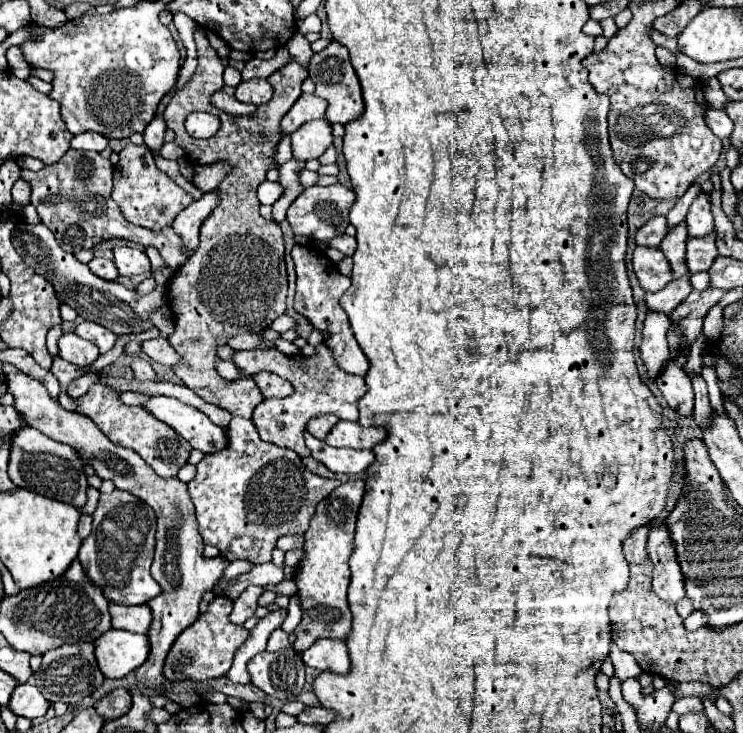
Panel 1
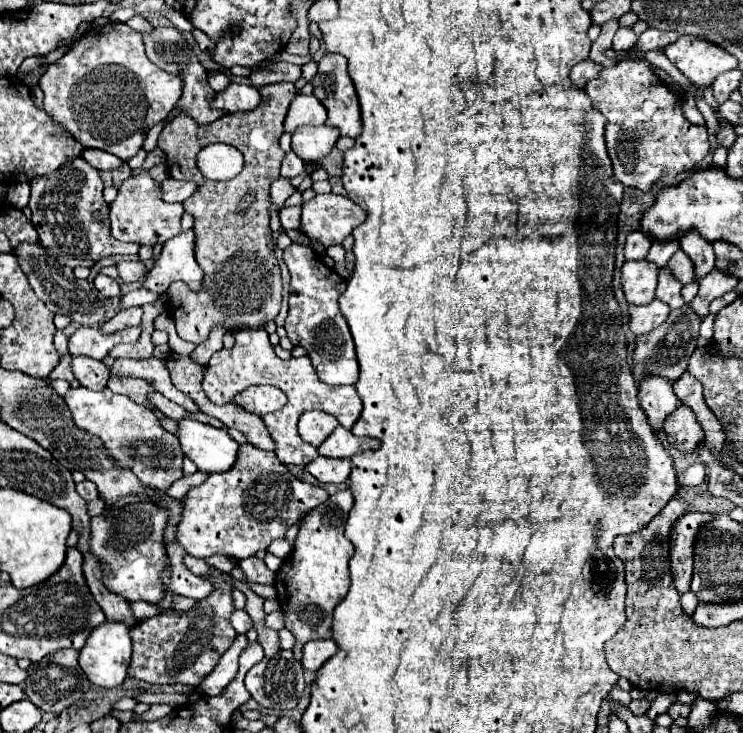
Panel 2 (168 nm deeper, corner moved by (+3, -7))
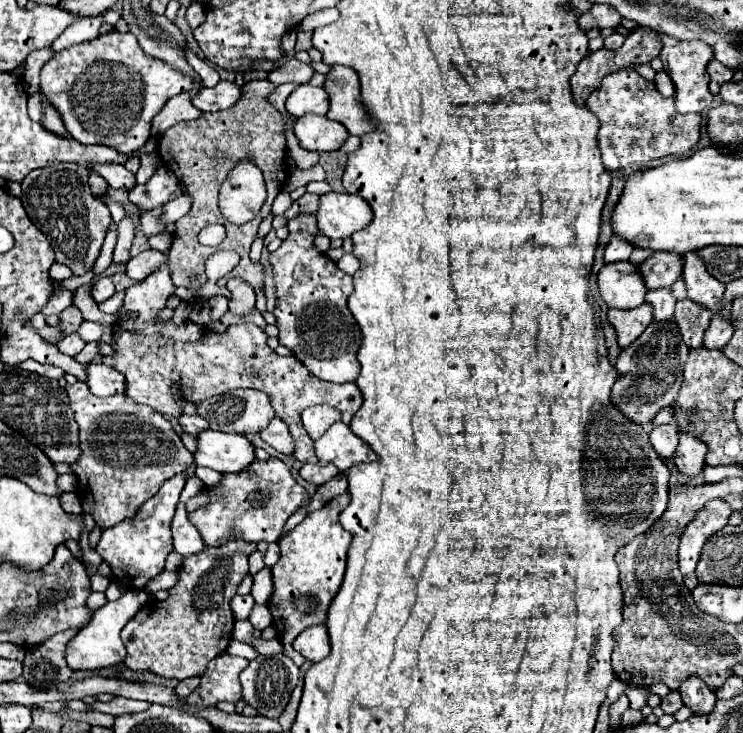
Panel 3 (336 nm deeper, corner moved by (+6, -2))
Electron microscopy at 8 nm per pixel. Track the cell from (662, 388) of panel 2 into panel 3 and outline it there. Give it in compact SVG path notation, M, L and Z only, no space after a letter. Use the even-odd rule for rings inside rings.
M660 425L650 431L650 443L658 457L668 463L674 461L674 453L678 447L678 431L676 425Z

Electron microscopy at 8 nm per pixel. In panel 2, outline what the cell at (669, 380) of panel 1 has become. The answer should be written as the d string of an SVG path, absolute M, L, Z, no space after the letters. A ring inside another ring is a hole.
M679 402L675 412L667 416L667 420L663 422L663 428L667 432L669 444L683 452L693 450L695 444L703 440L703 430L695 418L695 412L683 402Z

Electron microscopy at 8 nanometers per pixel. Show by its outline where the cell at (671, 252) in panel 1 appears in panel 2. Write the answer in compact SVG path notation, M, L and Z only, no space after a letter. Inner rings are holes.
M663 266L659 270L659 286L657 286L657 294L655 298L663 300L665 304L669 304L671 308L679 308L683 306L683 296L681 296L681 282L667 270L667 266Z

